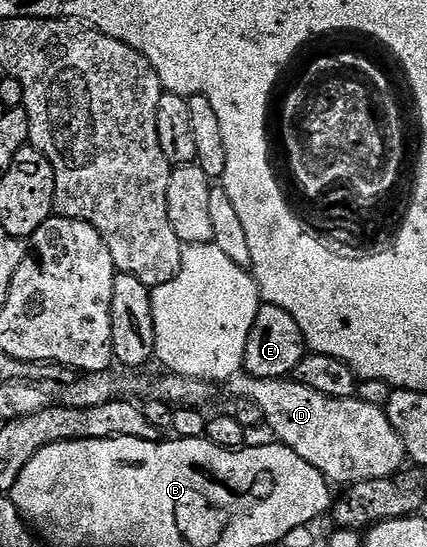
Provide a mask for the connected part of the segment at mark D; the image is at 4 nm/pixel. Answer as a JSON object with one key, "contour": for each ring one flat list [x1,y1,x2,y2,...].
{"contour":[[239,374,229,381,231,397,251,400,264,410,265,427,275,432,277,439,304,458,331,485,349,486,365,480,388,478,403,471,408,457,400,434,392,430,382,408,357,398,328,398,320,390,312,390,290,378,257,380,255,376]]}

